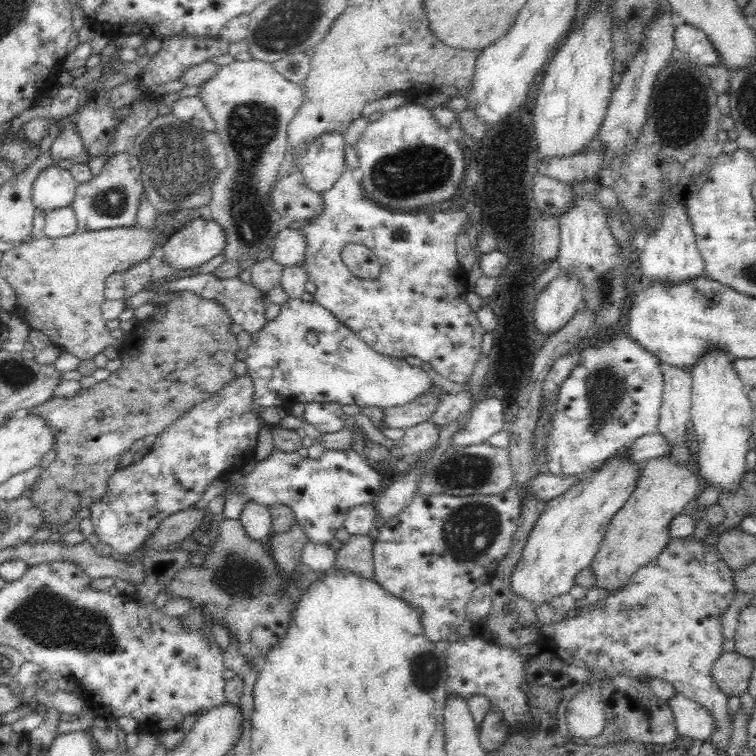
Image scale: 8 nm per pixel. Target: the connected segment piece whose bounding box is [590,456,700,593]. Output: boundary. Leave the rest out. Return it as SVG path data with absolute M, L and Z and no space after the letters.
M667 456L645 461L636 488L633 488L623 507L612 517L590 566L597 579L594 585L616 593L640 568L655 560L672 540L670 521L692 505L698 490L700 486L696 475L686 467L678 466Z

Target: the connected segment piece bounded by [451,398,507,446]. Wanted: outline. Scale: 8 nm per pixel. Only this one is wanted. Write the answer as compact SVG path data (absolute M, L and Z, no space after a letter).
M496 398L474 403L470 421L451 437L454 446L472 446L487 440L492 434L507 428L503 417L503 404Z

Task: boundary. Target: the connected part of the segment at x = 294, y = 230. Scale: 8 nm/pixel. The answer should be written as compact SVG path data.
M296 224L282 227L272 245L271 259L278 264L286 267L303 262L307 242Z

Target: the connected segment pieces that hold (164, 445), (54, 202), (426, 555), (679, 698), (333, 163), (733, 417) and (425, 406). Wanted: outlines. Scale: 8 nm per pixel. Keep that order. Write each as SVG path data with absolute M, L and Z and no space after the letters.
M235 375L232 382L218 390L210 400L198 402L172 426L162 430L141 461L116 470L108 480L106 492L90 506L90 518L100 542L108 544L117 557L137 556L140 549L146 549L148 538L161 520L175 512L192 508L202 498L206 488L220 478L221 472L226 472L228 468L232 470L232 466L240 462L244 464L244 460L236 460L235 456L254 456L260 421L254 415L253 394L253 380L249 375Z
M52 164L36 177L32 186L32 203L36 209L44 211L71 206L77 186L68 169Z
M542 471L530 478L524 486L513 485L498 495L452 496L446 494L420 495L416 493L412 502L396 516L379 525L378 538L374 541L373 560L375 576L373 580L384 587L385 592L408 602L420 614L426 639L432 642L446 640L450 634L466 620L466 606L476 587L490 583L496 575L500 562L510 552L512 537L517 530L522 499L534 495L544 501L562 496L585 475L559 477Z
M680 692L667 701L673 712L678 734L690 736L690 738L702 740L702 742L709 740L710 735L716 730L717 724L708 712L708 708L686 698Z
M336 132L321 135L314 142L302 147L296 155L292 152L292 167L302 171L304 182L317 194L334 187L346 168L343 136Z
M710 349L704 353L692 365L691 375L691 420L690 427L695 430L698 441L698 472L702 484L713 484L720 488L720 493L726 491L735 491L740 484L742 475L746 470L746 454L750 449L748 440L750 440L752 422L752 407L748 393L745 391L738 371L732 365L734 357L726 353L724 349Z
M433 385L432 388L426 390L426 394L418 396L414 402L383 409L381 419L387 422L385 426L405 430L414 424L428 421L441 401L441 399L438 400L439 390L443 389Z

